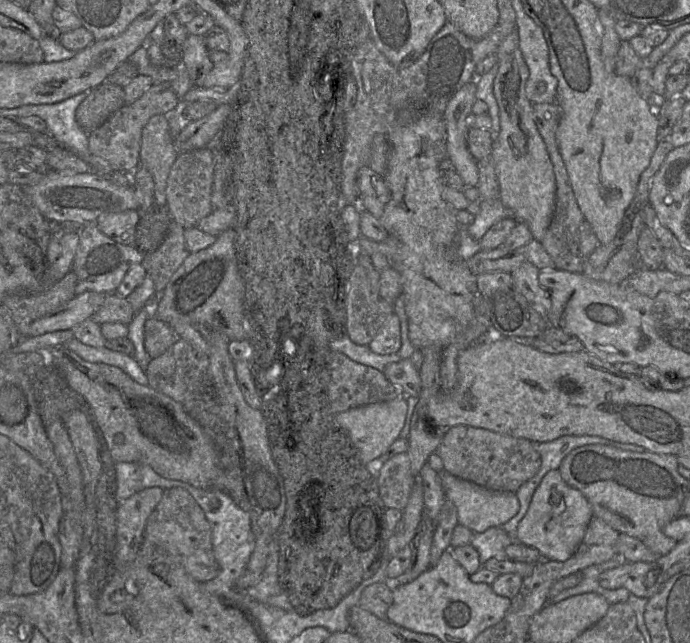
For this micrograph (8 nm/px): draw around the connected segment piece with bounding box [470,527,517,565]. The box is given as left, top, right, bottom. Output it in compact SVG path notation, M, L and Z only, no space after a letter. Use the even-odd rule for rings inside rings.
M490 527L482 533L474 533L470 542L478 552L479 562L483 565L487 560L508 560L505 548L517 541L502 527Z

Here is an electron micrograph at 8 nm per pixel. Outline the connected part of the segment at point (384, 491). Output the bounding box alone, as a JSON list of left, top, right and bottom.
[377,452,417,511]

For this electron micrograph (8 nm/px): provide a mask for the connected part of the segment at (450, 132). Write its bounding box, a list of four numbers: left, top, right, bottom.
[443,78,479,188]

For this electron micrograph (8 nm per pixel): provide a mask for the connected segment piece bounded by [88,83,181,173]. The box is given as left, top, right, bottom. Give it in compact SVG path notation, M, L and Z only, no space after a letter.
M153 83L132 104L125 104L114 112L98 129L88 136L90 154L108 164L113 172L132 173L140 165L142 130L154 115L166 115L177 108L181 99L170 85Z

